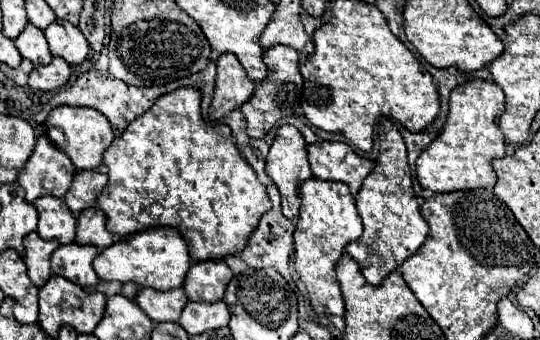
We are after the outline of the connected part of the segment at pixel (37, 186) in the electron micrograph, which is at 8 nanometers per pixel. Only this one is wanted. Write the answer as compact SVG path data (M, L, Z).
M40 136L34 152L18 174L18 184L26 190L28 202L34 202L44 194L64 198L74 174L76 168L72 160L58 146L54 146L48 136Z

